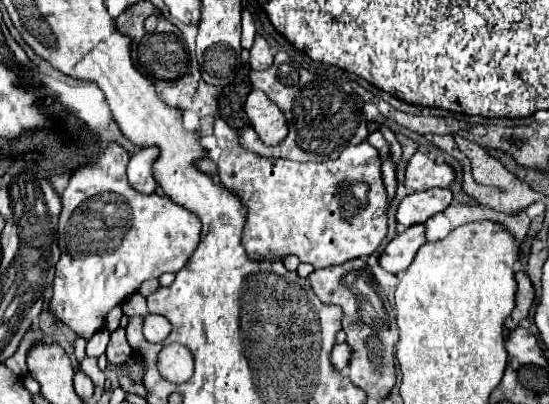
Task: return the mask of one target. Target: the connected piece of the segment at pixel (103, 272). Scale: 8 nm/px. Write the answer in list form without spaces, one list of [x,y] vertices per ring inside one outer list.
[[[108,144],[104,156],[96,164],[74,172],[68,188],[62,192],[62,214],[58,224],[62,258],[56,264],[50,310],[62,324],[72,328],[72,332],[84,340],[90,340],[92,334],[104,326],[108,312],[134,294],[144,280],[160,278],[164,272],[182,270],[198,246],[198,216],[186,208],[180,208],[170,198],[136,192],[126,178],[126,160],[128,152],[124,148],[118,144]]]

